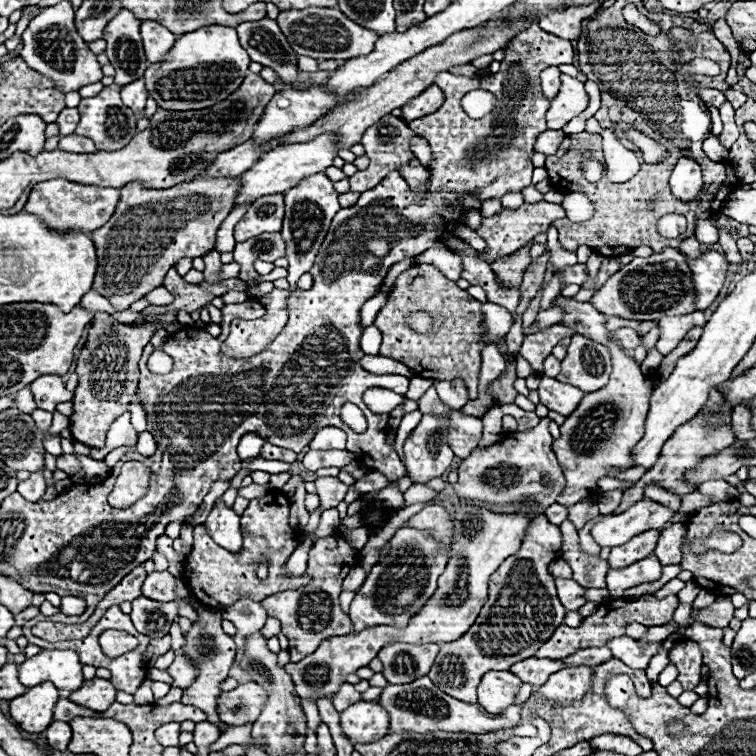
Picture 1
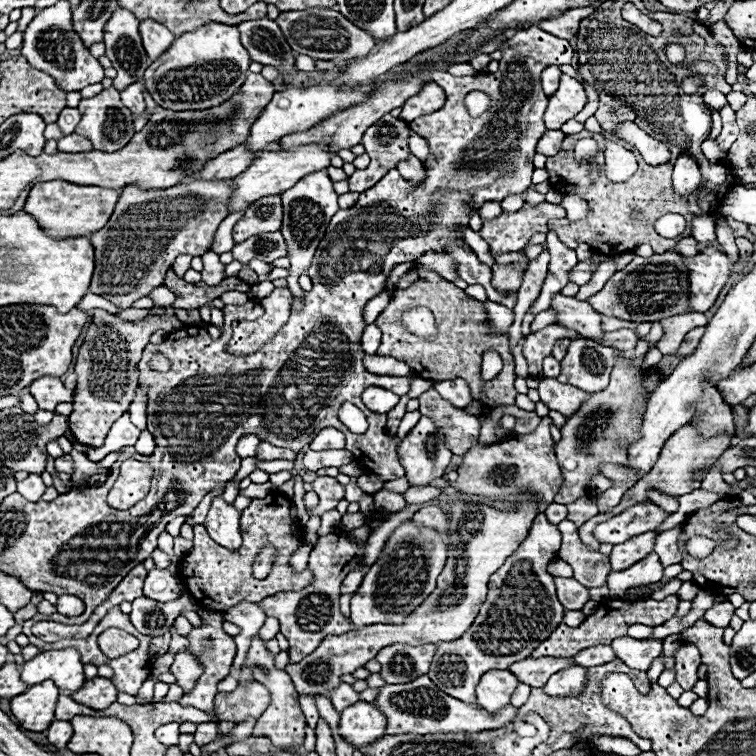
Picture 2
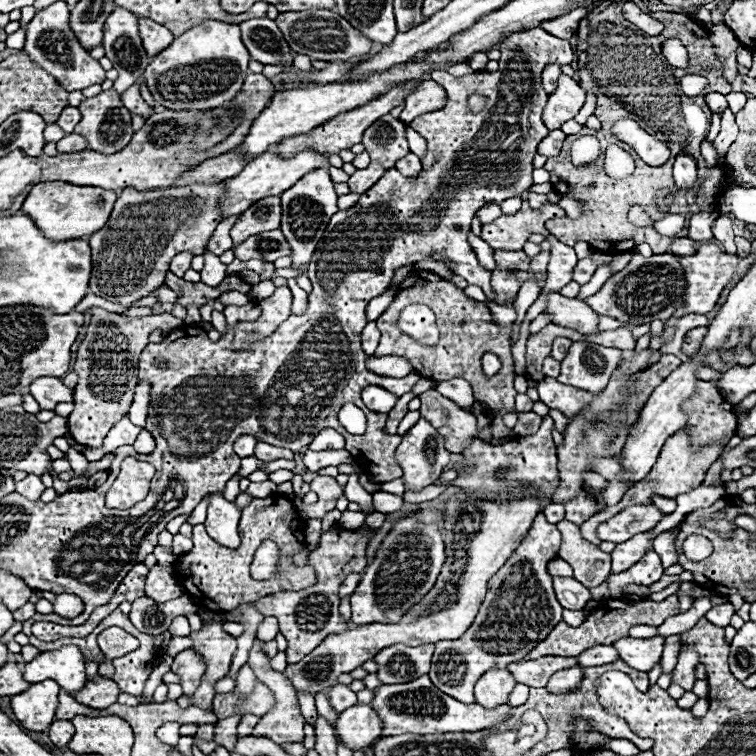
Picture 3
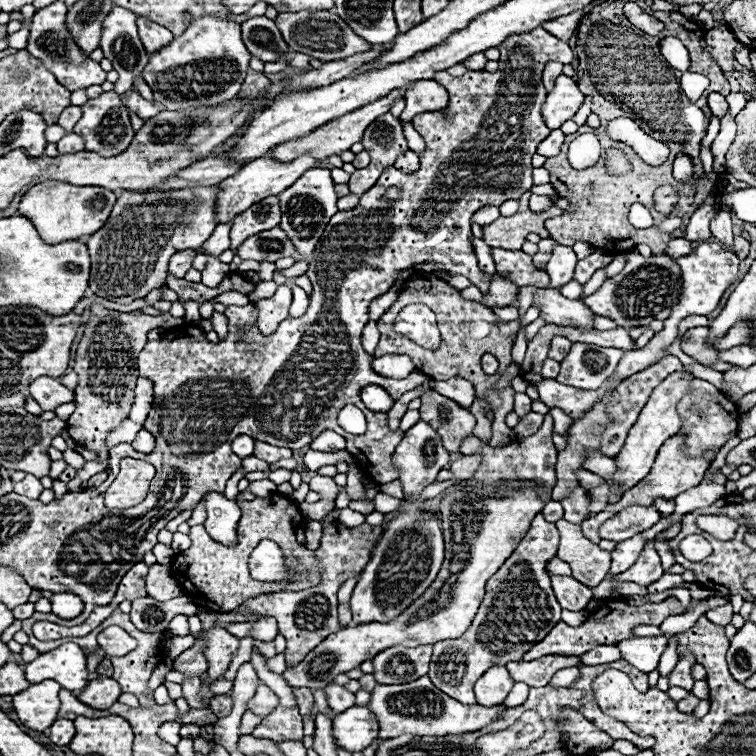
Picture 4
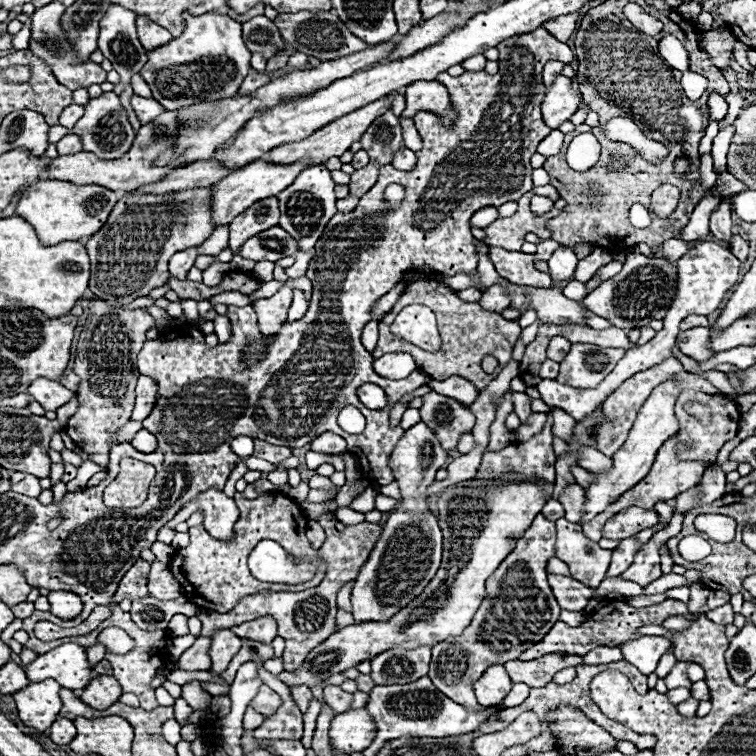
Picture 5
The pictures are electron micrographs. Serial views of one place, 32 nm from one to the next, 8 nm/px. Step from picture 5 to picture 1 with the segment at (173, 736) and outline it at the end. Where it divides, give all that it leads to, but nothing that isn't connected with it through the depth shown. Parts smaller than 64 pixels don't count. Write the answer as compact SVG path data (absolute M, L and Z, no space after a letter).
M170 722L170 724L164 724L156 730L156 738L162 746L180 746L178 742L178 734L180 734L180 724L178 722Z

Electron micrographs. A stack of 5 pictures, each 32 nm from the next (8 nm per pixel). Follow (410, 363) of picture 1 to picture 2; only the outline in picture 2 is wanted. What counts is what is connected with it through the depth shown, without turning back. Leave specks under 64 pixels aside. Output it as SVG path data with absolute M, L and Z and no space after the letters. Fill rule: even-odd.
M414 268L408 274L404 274L396 286L396 292L386 306L386 310L378 316L376 326L382 330L382 342L378 348L378 356L394 356L408 362L418 376L430 378L430 380L452 380L452 378L464 378L472 390L474 400L486 400L490 402L490 408L502 408L515 404L516 390L514 390L514 358L508 348L508 334L498 334L488 324L488 314L482 302L476 302L474 298L466 296L464 290L454 286L452 282L444 280L436 272L428 268ZM410 306L426 306L436 316L438 326L438 338L436 342L422 342L420 338L412 336L402 328L402 312ZM494 348L504 362L502 372L490 380L482 380L480 372L480 360L482 352Z

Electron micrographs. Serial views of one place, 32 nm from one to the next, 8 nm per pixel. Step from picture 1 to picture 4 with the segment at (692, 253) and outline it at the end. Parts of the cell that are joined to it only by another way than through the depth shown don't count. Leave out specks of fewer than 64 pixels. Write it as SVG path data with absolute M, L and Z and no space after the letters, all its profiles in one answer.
M672 238L664 250L664 254L672 256L672 258L680 258L680 256L686 256L690 252L692 252L692 242L688 242L684 238Z

